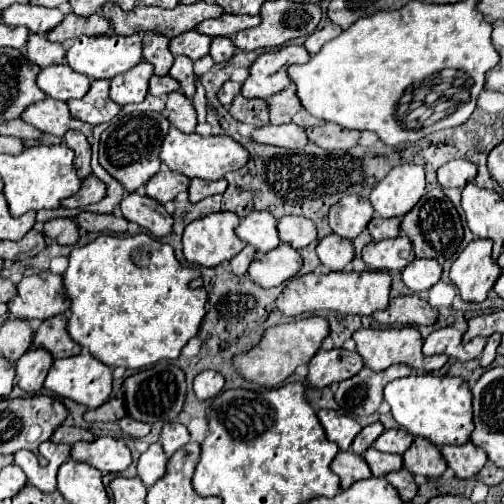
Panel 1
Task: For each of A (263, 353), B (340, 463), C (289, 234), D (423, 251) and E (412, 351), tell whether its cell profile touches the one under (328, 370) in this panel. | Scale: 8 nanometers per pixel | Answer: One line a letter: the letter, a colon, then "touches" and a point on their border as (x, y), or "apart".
A: touches (313, 356)
B: apart
C: apart
D: apart
E: touches (360, 357)

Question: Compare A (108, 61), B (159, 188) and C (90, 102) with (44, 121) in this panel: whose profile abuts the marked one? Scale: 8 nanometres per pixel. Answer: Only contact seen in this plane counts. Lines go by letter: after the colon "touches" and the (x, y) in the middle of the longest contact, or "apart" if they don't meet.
A: apart
B: apart
C: touches (76, 117)

